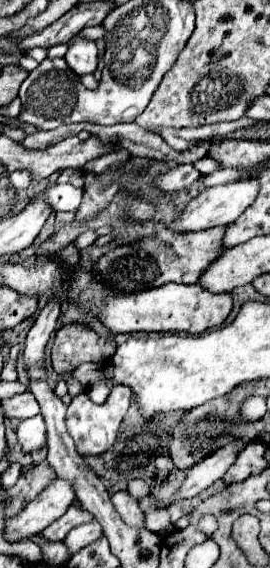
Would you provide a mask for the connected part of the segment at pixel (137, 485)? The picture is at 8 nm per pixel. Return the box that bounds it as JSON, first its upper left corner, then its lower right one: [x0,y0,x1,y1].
[129,480,149,500]

